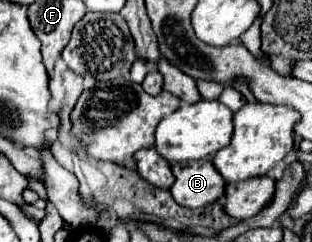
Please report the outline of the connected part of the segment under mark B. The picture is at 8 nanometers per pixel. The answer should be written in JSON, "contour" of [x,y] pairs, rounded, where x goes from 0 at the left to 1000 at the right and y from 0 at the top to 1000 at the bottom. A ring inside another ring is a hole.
{"contour":[[[670,657],[554,674],[548,698],[561,723],[548,806],[587,855],[657,855],[689,839],[721,798],[721,740]]]}

